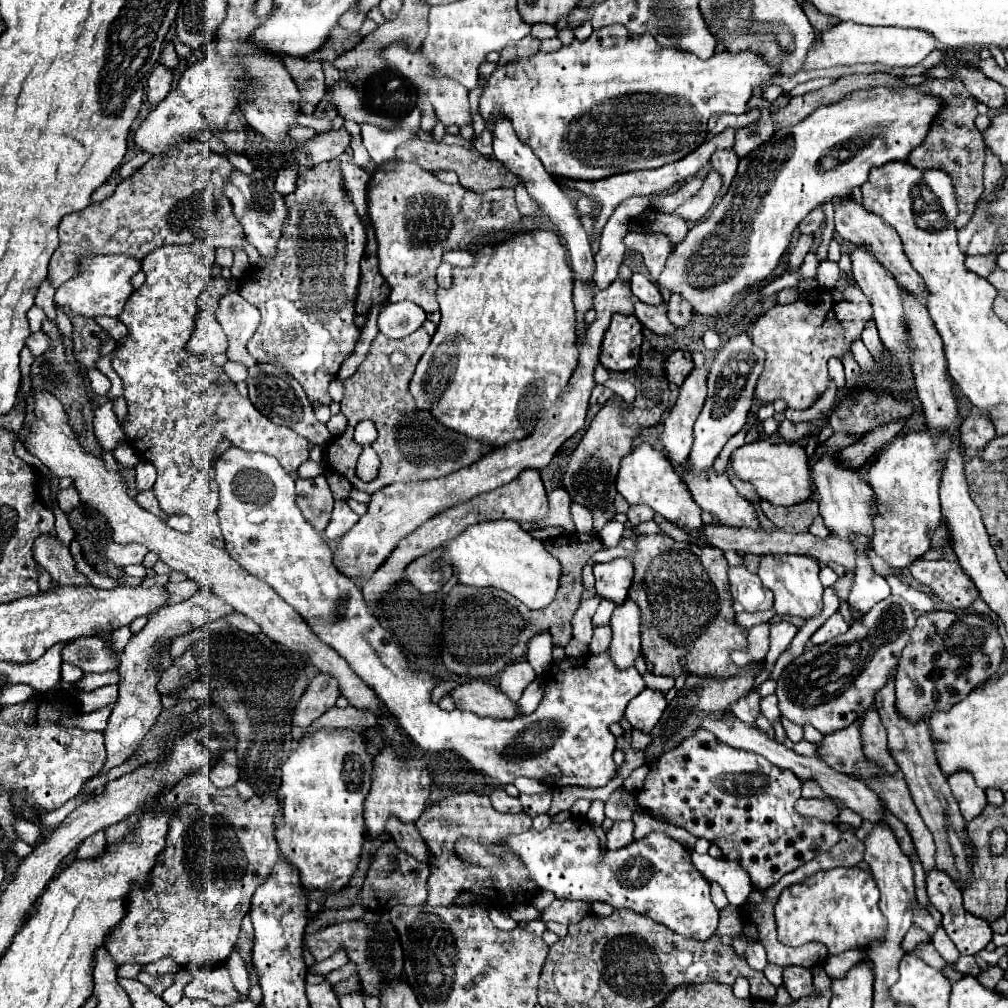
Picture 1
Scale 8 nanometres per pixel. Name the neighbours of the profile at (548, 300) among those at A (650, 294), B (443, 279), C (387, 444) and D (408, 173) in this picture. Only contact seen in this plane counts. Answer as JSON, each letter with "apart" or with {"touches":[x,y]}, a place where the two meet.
{"A":"apart","B":{"touches":[452,281]},"C":{"touches":[430,413]},"D":{"touches":[436,298]}}

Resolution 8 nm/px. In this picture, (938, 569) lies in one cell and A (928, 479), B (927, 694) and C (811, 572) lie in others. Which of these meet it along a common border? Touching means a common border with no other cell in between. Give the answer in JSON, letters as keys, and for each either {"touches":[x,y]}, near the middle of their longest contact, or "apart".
{"A":{"touches":[913,561]},"B":{"touches":[954,609]},"C":"apart"}

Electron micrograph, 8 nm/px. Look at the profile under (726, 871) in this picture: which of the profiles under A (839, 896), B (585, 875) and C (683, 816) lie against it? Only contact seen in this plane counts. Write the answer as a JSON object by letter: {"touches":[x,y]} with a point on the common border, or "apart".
{"A":"apart","B":{"touches":[697,869]},"C":{"touches":[742,868]}}

